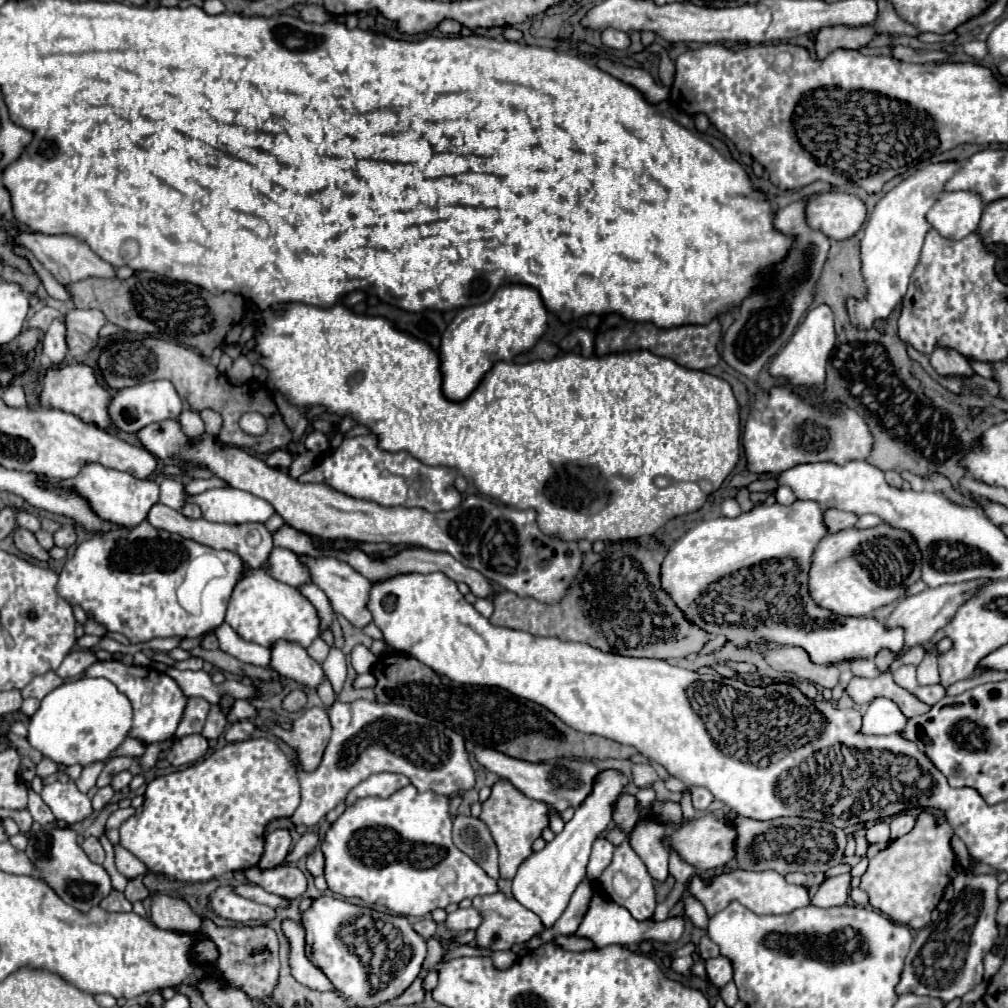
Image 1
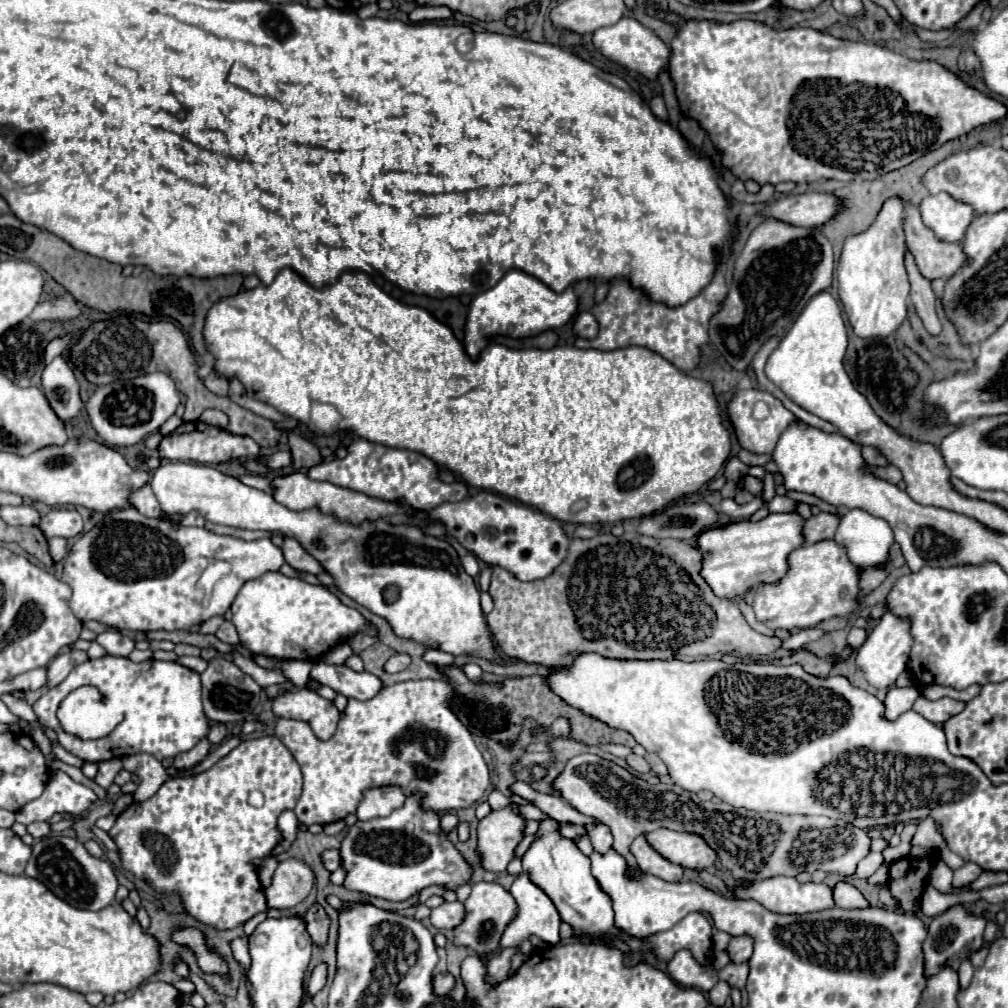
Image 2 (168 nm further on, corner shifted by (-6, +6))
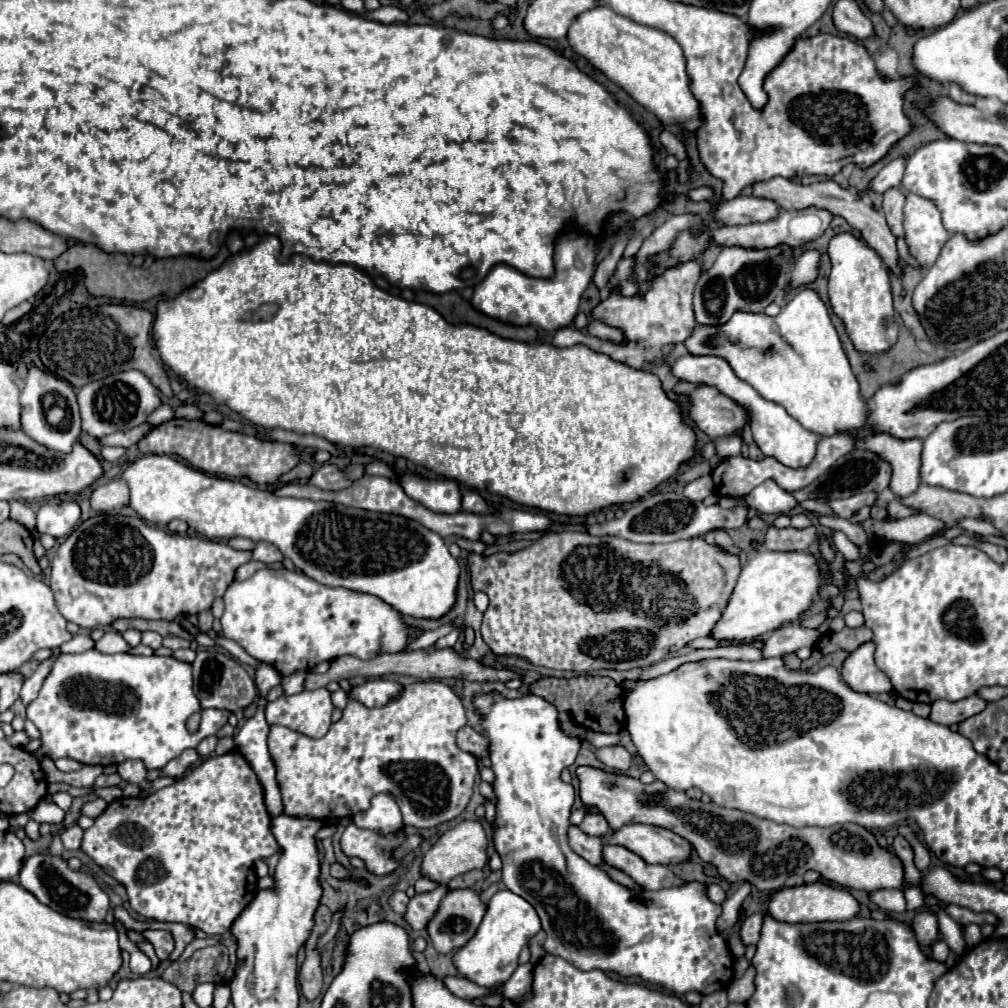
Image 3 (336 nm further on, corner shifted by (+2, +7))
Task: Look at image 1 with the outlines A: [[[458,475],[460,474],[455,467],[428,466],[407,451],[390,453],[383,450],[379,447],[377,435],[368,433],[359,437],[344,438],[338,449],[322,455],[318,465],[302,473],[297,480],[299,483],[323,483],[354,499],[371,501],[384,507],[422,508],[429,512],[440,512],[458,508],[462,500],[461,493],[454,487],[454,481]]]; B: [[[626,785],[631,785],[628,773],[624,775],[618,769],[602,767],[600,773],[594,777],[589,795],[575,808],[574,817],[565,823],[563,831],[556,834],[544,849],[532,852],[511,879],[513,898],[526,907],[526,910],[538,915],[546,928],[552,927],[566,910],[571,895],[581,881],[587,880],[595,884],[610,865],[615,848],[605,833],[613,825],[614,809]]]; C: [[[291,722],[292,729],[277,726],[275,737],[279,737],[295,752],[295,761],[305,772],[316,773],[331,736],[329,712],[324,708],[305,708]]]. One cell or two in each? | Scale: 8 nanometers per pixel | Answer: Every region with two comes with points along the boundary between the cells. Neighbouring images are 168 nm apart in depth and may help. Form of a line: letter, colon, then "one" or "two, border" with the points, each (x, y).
A: one
B: two, border (604, 835), (600, 835), (591, 844), (585, 869), (587, 879)
C: one

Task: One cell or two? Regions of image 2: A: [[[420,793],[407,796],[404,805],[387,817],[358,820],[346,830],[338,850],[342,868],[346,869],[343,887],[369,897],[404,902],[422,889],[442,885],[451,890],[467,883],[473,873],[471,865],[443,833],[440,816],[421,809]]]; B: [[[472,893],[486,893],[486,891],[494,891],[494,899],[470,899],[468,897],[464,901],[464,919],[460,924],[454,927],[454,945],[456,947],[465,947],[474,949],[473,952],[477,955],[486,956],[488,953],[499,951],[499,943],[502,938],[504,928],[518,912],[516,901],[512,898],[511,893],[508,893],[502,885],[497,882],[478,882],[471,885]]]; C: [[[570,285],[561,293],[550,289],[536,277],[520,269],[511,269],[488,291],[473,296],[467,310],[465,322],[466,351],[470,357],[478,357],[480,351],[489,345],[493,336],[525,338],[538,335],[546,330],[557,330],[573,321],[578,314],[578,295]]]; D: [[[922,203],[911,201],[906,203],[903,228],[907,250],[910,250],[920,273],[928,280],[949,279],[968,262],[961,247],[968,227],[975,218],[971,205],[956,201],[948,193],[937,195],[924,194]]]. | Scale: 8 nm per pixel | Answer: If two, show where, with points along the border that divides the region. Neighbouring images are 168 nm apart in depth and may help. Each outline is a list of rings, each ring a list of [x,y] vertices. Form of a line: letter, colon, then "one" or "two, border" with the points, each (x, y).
A: one
B: one
C: one
D: two, border (918, 203), (922, 222), (939, 240), (960, 242)

